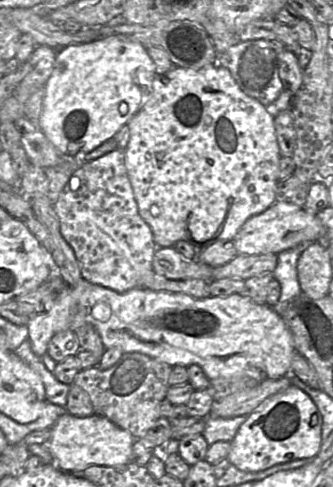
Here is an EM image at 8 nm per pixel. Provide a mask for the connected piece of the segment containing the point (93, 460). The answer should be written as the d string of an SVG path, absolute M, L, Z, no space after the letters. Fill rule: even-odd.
M67 412L60 416L51 428L52 434L47 445L55 465L62 471L83 471L91 465L118 466L131 462L135 438L106 417L96 414L78 417Z

